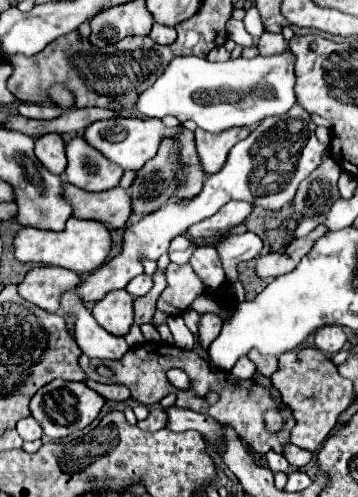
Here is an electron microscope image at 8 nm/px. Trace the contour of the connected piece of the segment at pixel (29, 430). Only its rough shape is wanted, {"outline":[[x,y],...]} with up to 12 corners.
{"outline":[[33,417],[17,423],[17,433],[25,441],[43,437],[41,425]]}

